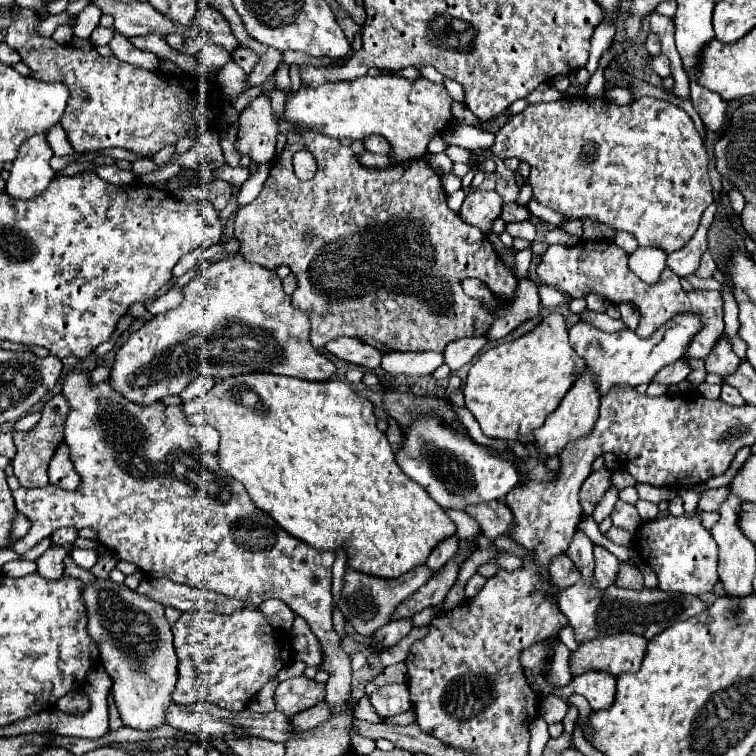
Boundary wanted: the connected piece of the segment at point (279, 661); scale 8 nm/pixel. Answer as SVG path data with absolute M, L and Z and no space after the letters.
M250 607L232 615L186 611L172 625L172 633L178 655L178 683L172 699L180 705L210 701L222 709L242 711L260 687L292 659L288 635L270 627L262 613Z

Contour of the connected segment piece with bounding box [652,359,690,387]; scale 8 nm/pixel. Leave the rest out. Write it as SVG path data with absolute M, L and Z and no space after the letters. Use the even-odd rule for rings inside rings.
M678 359L678 363L670 363L666 367L662 367L662 371L658 371L658 375L654 375L652 383L660 383L660 385L674 385L674 383L682 383L690 373L690 367L684 359Z

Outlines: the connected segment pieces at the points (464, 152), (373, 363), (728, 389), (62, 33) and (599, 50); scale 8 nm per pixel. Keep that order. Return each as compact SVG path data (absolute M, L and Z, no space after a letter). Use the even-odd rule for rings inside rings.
M450 145L450 147L446 147L446 151L444 151L454 163L470 163L470 157L472 157L472 153L468 151L468 149L462 149L462 147L454 147L454 145Z
M340 337L340 339L334 339L326 345L326 349L336 355L338 359L344 359L344 361L350 361L354 365L362 365L366 369L378 369L380 367L380 359L382 359L382 353L376 351L374 347L362 343L360 339L354 339L354 337Z
M722 383L722 395L720 395L720 399L724 401L724 403L728 403L728 405L744 405L746 401L742 399L742 395L738 393L738 389L734 389L732 385L728 385L728 383Z
M70 25L59 26L56 31L54 31L54 35L52 35L52 39L58 41L58 43L70 43L73 37L73 27Z
M600 23L594 29L594 35L590 39L590 61L586 65L586 69L590 71L590 75L594 75L594 71L600 65L602 55L612 47L614 37L616 37L616 27L606 27L606 23Z

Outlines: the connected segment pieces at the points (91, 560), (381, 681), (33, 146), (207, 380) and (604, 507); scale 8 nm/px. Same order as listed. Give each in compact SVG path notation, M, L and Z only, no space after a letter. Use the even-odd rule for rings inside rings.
M74 549L74 551L72 551L72 559L74 559L74 563L80 565L82 569L88 569L88 571L90 571L90 569L96 565L98 555L96 555L96 551L92 551L92 549Z
M398 663L392 667L384 667L382 673L372 683L376 683L378 687L388 685L388 683L406 683L406 665Z
M34 135L26 139L10 169L6 193L16 199L32 199L42 193L54 179L54 171L50 167L52 157L54 151L46 141L46 135Z
M200 375L188 389L184 389L184 391L180 393L180 399L182 399L182 401L192 401L194 397L204 395L206 391L210 391L212 385L214 385L214 377L212 377L212 375Z
M611 486L594 510L593 518L597 524L600 524L611 514L618 498L618 490L614 486Z

